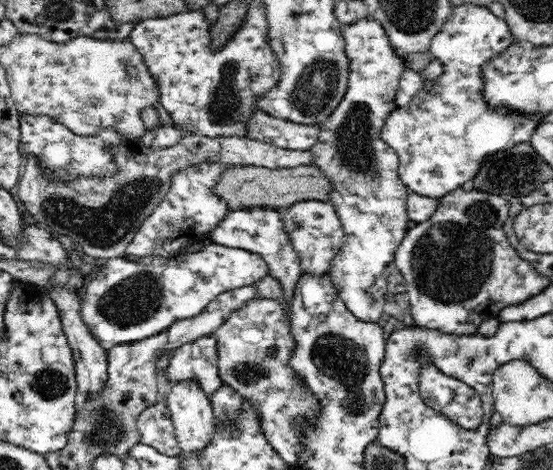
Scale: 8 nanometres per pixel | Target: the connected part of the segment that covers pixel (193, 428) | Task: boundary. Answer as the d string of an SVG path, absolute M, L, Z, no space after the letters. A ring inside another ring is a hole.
M194 377L172 381L171 385L172 390L167 395L166 403L171 412L181 452L194 452L194 450L206 446L206 442L212 438L212 432L214 432L214 423L212 422L215 414L210 397Z

